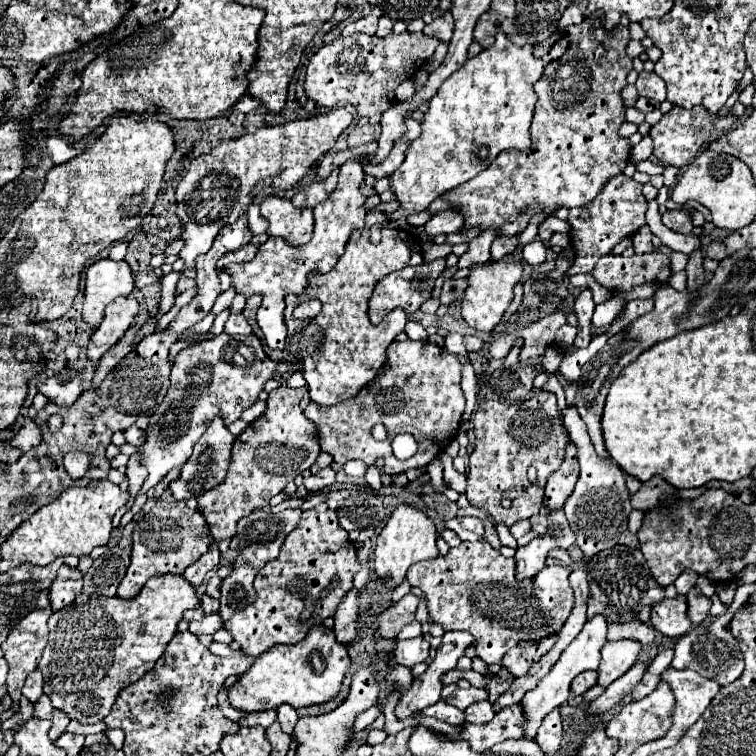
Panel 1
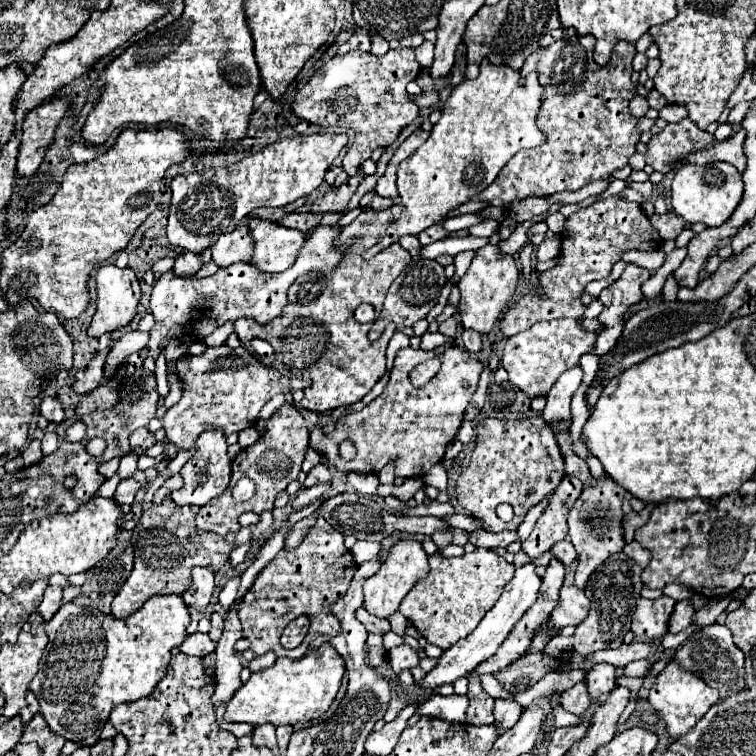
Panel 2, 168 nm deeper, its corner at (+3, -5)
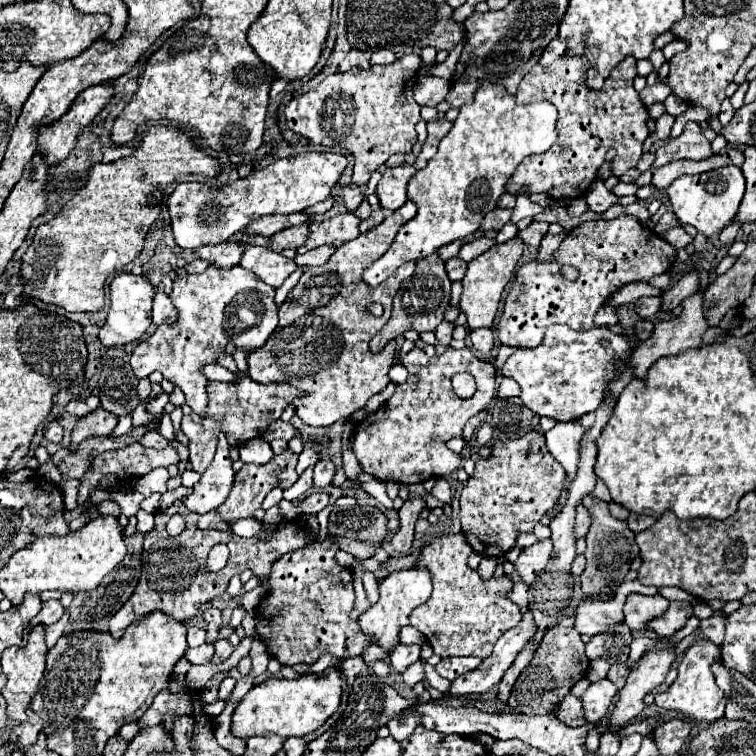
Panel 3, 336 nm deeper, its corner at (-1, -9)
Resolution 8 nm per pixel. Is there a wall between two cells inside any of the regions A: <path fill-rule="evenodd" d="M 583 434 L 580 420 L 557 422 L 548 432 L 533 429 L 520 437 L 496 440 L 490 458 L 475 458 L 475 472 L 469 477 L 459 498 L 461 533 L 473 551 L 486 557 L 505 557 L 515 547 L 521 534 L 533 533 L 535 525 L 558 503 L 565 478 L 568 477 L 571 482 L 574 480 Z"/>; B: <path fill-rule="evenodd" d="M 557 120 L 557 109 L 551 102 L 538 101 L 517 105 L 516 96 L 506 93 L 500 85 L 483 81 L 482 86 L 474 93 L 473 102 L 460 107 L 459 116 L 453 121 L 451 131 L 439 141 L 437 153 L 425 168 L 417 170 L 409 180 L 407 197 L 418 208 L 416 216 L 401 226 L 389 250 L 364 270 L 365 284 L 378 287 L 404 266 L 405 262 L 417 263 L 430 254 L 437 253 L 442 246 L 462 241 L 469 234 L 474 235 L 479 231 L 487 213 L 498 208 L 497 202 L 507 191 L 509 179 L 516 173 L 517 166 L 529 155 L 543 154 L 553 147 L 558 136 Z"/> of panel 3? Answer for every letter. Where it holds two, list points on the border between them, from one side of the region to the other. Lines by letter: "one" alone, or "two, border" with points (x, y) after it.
A: two, border (544, 433), (546, 449), (565, 470), (566, 476)
B: one

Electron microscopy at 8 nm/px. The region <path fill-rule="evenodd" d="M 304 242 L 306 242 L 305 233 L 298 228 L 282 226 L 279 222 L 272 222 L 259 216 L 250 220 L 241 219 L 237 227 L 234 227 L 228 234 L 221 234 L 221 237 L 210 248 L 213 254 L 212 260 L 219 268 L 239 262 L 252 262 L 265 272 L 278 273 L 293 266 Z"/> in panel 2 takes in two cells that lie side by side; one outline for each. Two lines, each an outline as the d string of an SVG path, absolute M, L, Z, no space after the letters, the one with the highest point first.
M263 216L250 218L248 220L248 229L255 242L254 254L250 262L269 273L284 272L290 266L293 266L295 259L297 259L297 253L306 242L305 233L298 230L298 228L282 226L279 222L264 219Z
M241 219L232 231L221 234L210 248L213 254L212 260L219 268L239 262L250 262L254 254L255 242L249 233L248 219Z

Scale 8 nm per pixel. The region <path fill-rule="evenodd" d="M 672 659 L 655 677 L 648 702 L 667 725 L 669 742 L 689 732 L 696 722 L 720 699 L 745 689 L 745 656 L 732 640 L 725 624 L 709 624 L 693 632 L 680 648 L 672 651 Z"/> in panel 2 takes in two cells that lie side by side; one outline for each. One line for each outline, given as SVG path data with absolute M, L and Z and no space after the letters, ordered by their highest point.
M709 624L693 632L680 648L672 651L672 660L681 670L698 676L711 688L717 689L720 699L732 696L745 689L745 656L732 640L732 632L725 624Z
M670 660L660 674L655 677L655 683L649 691L648 702L667 725L669 742L673 743L689 732L696 722L720 700L717 689L707 686L701 678L679 668L676 661Z

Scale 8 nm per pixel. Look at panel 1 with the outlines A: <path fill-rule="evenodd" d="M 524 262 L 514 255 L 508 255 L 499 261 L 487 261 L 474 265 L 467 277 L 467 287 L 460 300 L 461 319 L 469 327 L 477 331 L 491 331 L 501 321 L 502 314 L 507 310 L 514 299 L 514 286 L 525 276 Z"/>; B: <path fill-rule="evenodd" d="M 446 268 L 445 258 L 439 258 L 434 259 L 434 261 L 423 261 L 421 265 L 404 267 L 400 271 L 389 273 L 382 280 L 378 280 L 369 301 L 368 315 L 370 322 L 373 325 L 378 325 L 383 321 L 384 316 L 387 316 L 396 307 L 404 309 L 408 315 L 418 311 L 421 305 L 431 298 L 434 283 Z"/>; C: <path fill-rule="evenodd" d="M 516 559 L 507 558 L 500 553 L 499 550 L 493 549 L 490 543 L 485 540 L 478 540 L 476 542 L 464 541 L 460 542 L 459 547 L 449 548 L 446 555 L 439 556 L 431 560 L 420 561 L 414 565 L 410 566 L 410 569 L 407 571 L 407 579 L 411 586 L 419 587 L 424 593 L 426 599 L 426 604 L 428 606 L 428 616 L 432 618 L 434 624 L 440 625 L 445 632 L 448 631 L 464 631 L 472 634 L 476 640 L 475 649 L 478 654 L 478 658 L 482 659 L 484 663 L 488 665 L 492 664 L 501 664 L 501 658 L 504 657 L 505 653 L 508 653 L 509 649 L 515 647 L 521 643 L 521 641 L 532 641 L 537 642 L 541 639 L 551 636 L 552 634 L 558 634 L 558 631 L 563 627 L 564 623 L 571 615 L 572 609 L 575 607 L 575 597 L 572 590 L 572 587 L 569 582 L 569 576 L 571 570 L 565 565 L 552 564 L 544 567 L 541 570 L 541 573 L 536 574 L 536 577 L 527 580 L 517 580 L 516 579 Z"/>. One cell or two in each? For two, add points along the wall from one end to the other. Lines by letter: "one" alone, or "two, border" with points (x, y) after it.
A: one
B: one
C: one

